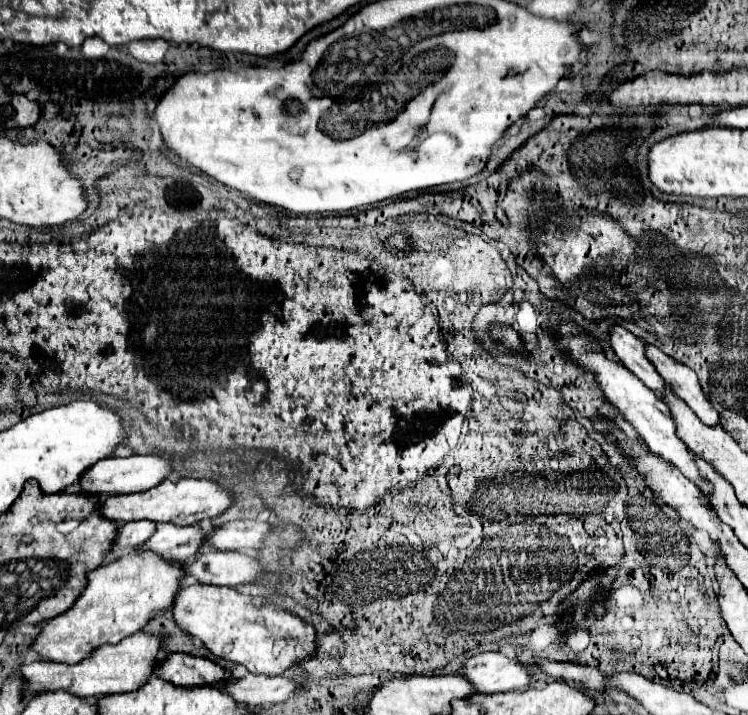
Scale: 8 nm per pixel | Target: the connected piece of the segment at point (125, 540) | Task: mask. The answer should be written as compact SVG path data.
M132 521L132 523L120 523L118 525L118 549L138 549L144 545L150 535L156 531L156 523L152 521Z

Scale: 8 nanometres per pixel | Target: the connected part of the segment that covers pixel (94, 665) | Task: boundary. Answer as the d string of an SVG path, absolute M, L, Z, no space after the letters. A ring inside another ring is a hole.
M138 631L136 635L130 635L122 639L116 645L102 645L98 647L88 659L76 665L66 663L30 663L22 665L20 673L26 677L26 689L32 691L32 695L40 691L56 691L66 689L72 695L78 697L106 697L114 693L128 693L142 687L152 675L154 667L160 663L160 649L166 635L152 635Z

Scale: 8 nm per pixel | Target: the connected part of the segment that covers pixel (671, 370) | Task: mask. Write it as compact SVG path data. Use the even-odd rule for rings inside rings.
M646 345L646 355L656 365L658 373L666 379L670 389L700 417L702 423L706 423L706 425L718 425L720 423L718 411L706 399L706 395L698 383L698 377L690 367L668 357L666 353L662 353L654 345Z

